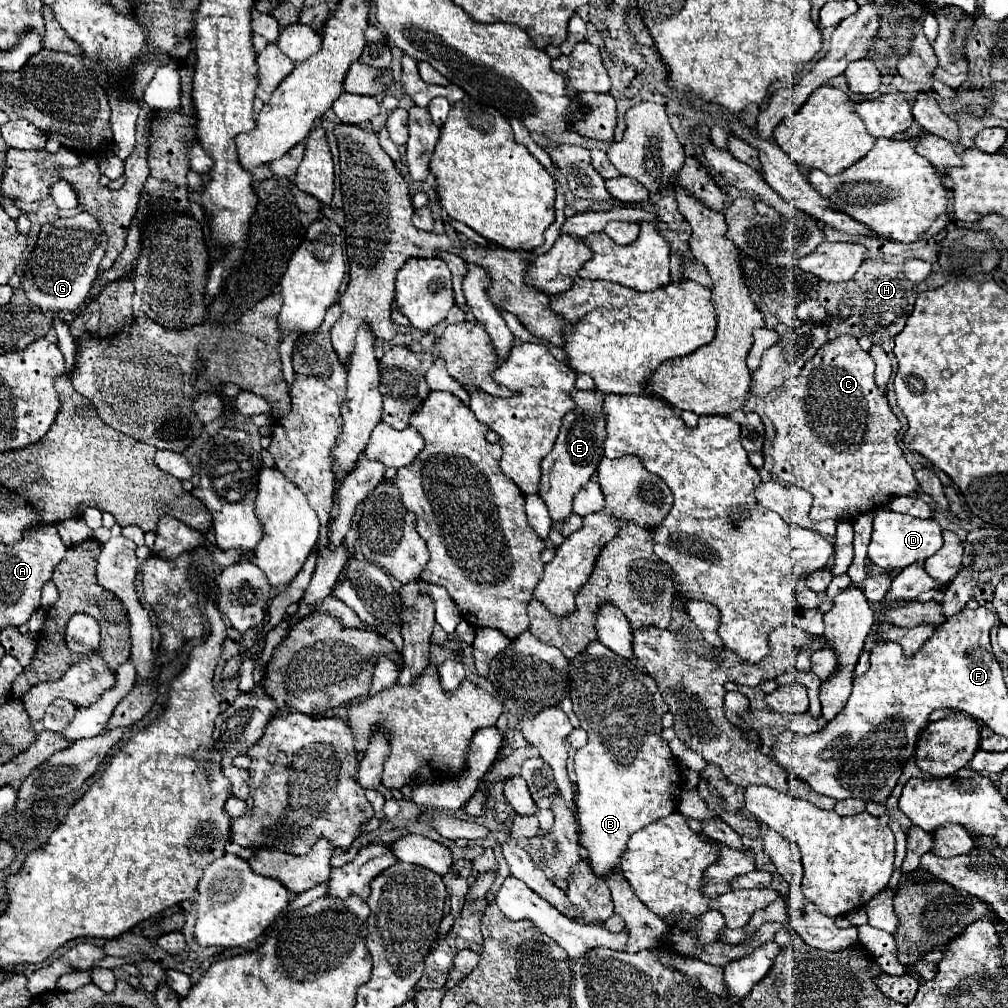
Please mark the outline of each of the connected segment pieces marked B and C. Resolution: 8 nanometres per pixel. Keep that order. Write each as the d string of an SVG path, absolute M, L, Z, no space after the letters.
M594 641L584 653L570 661L574 713L580 719L580 727L588 733L588 743L574 753L576 769L576 819L580 827L580 845L588 851L588 863L596 877L608 877L618 869L626 843L638 829L648 823L670 815L678 809L684 779L674 755L670 755L668 743L662 739L662 715L668 711L656 683L634 661L622 659L602 643Z
M842 335L834 341L826 341L816 355L806 361L800 375L788 379L778 395L766 403L766 415L776 423L778 431L772 451L774 473L786 485L796 485L812 493L812 521L854 521L862 513L884 507L892 497L918 489L914 469L906 463L896 441L902 425L892 413L886 393L874 383L874 359L858 345L856 337Z

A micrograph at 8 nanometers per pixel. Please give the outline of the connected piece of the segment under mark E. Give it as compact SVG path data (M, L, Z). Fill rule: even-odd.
M598 389L570 391L576 407L568 411L562 419L560 435L554 443L554 449L542 459L542 481L538 495L546 501L554 525L560 525L572 513L572 499L590 477L596 473L598 461L604 457L604 439L606 439L606 415L604 415L604 393Z

